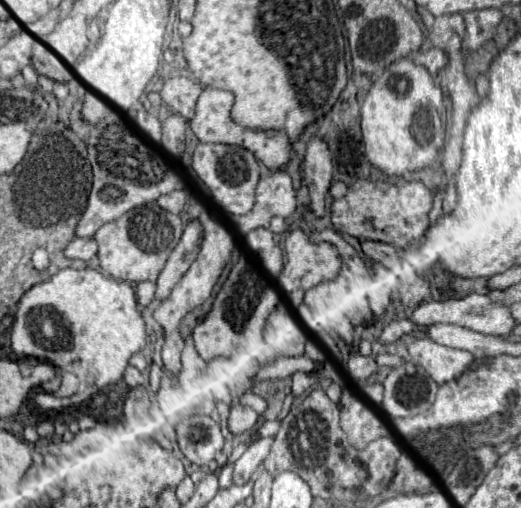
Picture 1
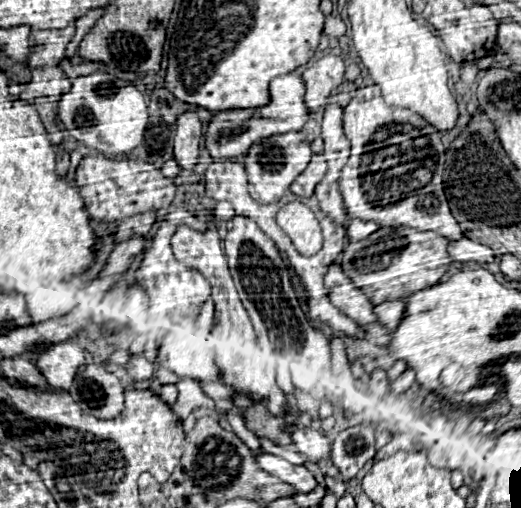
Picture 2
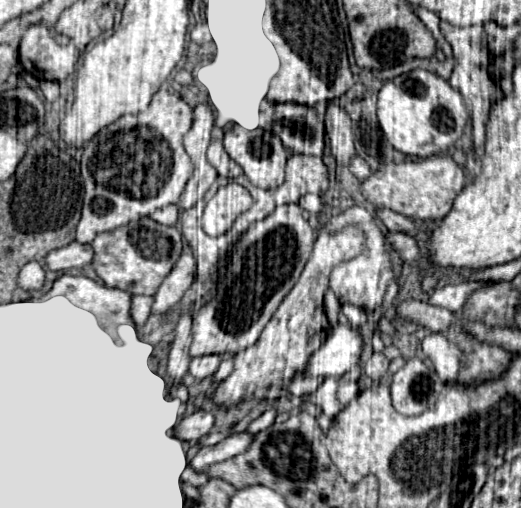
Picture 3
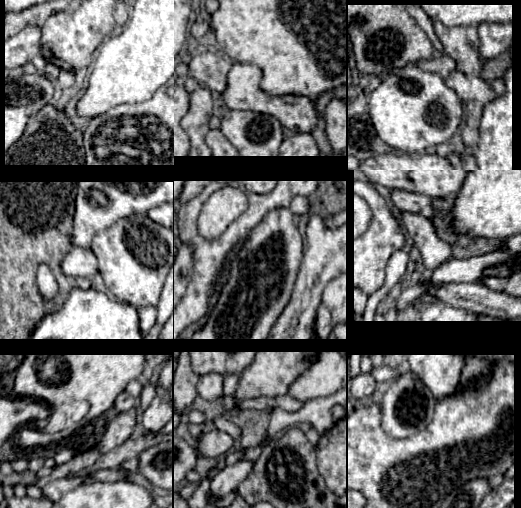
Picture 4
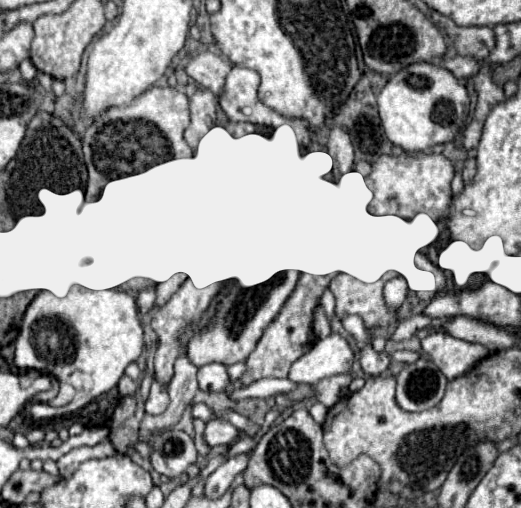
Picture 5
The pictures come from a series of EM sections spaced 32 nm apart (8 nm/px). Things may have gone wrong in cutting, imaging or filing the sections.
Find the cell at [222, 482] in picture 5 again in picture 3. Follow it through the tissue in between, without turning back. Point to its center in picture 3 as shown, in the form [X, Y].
[237, 442]

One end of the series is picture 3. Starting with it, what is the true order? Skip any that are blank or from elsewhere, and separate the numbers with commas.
3, 2, 4, 1, 5

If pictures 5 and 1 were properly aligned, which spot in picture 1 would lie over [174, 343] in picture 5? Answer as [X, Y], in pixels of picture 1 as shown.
[180, 335]

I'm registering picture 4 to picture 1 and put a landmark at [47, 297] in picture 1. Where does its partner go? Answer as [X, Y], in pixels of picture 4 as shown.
[59, 326]

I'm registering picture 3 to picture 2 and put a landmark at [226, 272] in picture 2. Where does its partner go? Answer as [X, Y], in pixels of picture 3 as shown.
[311, 261]

